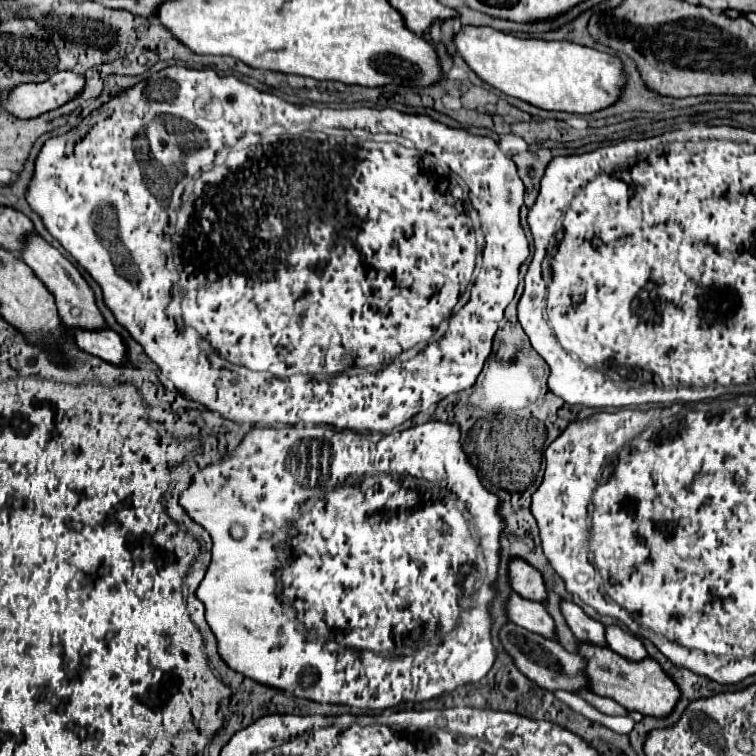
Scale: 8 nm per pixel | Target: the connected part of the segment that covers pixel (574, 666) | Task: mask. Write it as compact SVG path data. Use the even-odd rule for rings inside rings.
M508 622L502 628L500 638L502 638L500 642L508 650L508 654L514 658L518 670L522 674L526 674L532 682L536 682L540 688L544 688L548 692L566 690L572 694L578 694L582 690L590 690L590 684L586 684L586 676L582 676L582 664L586 664L586 662L582 660L582 656L566 652L558 642L536 636L534 632L528 632L528 630L524 630L512 622Z

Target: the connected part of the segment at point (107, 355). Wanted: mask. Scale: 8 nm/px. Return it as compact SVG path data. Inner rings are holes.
M72 330L74 342L88 354L94 354L102 358L104 362L110 362L114 366L126 366L128 364L128 346L124 344L122 336L114 330Z

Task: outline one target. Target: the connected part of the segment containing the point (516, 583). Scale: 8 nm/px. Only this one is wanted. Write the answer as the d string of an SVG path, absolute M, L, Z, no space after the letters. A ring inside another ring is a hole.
M514 558L510 562L510 582L512 582L512 588L526 600L546 602L548 598L542 574L534 566L526 564L524 560Z

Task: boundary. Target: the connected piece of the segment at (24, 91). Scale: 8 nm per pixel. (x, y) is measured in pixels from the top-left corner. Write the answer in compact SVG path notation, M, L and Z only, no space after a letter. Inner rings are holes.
M58 72L42 84L22 84L12 90L6 108L18 118L38 118L44 112L56 110L78 94L86 86L84 74Z

